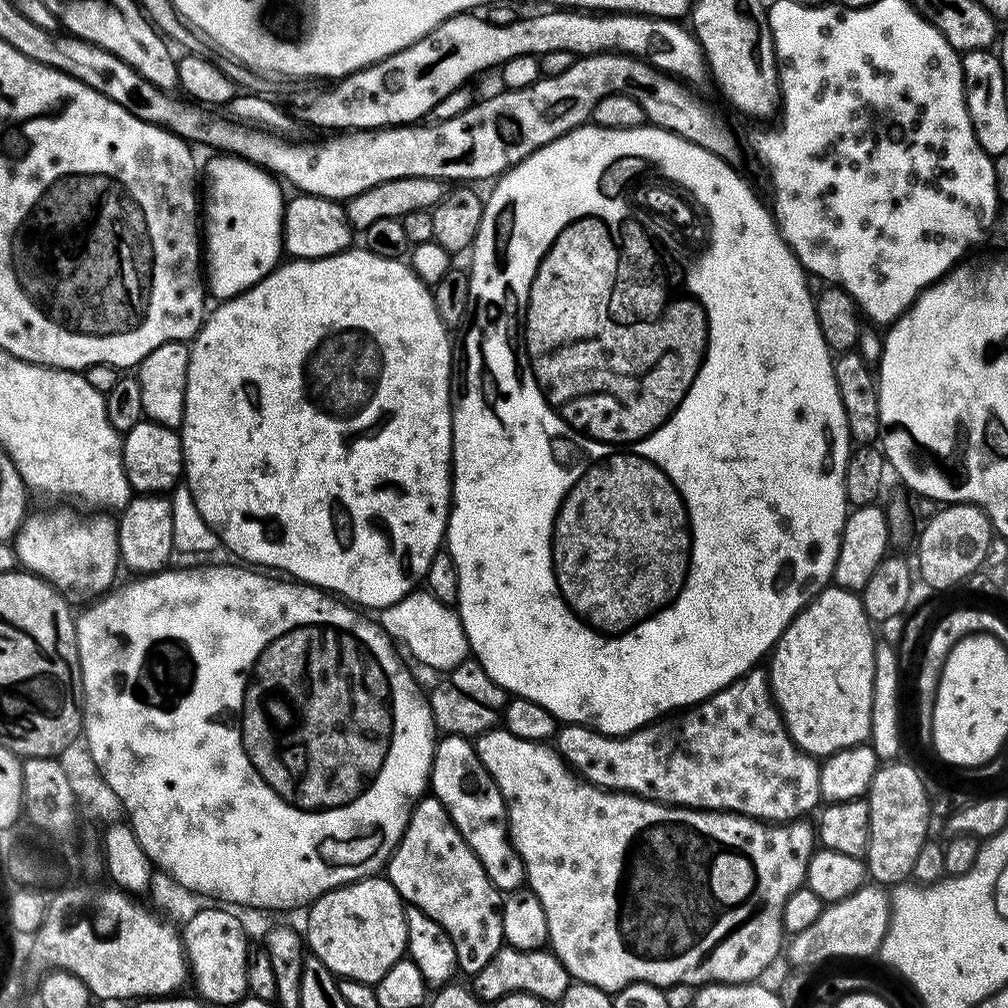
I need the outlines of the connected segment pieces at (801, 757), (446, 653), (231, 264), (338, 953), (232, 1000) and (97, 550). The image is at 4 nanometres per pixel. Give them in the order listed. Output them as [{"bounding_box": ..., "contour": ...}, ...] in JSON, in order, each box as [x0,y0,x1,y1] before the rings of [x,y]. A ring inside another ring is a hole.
[{"bounding_box":[554,670,822,824],"contour":[[[764,670],[745,672],[733,684],[728,684],[720,692],[715,692],[713,696],[708,697],[707,700],[691,705],[687,710],[680,710],[675,714],[657,718],[651,724],[646,724],[626,736],[605,736],[603,732],[598,732],[595,728],[588,727],[587,724],[564,724],[554,737],[554,747],[577,776],[583,776],[597,788],[606,788],[610,792],[629,792],[647,800],[656,800],[659,804],[675,804],[677,808],[703,808],[705,812],[737,812],[739,816],[749,816],[751,820],[783,824],[807,817],[807,812],[815,813],[822,800],[820,764],[817,757],[807,756],[790,738],[784,725],[784,719],[780,716],[780,709],[776,706],[776,699],[772,697],[772,687],[768,685],[768,673]]]},{"bounding_box":[378,590,469,670],"contour":[[[413,590],[389,608],[379,609],[378,623],[389,636],[401,645],[404,643],[414,659],[421,660],[428,668],[450,670],[458,666],[458,662],[469,659],[468,639],[459,611],[453,605],[438,602],[438,598],[434,598],[427,590]]]},{"bounding_box":[202,154,286,302],"contour":[[[216,154],[213,156],[215,157],[208,164],[208,217],[205,215],[202,220],[202,252],[206,257],[207,291],[211,295],[213,292],[217,296],[215,299],[223,302],[231,300],[233,296],[240,295],[241,292],[245,292],[248,288],[253,288],[262,277],[269,276],[273,268],[281,263],[282,249],[284,247],[284,209],[286,207],[286,196],[280,193],[281,185],[278,183],[277,177],[273,176],[271,172],[264,171],[258,165],[250,163],[249,160],[239,160],[236,156],[227,154]]]},{"bounding_box":[307,875,408,986],"contour":[[[383,875],[344,884],[322,894],[307,909],[307,947],[333,976],[375,986],[394,962],[405,959],[408,951],[405,907],[406,901]]]},{"bounding_box":[182,906,250,1006],"contour":[[[224,906],[201,907],[189,921],[182,924],[184,954],[188,958],[190,980],[196,983],[195,995],[212,1004],[235,1006],[249,995],[246,982],[246,958],[250,951],[244,924],[235,916],[235,911]]]},{"bounding_box":[14,512,122,602],"contour":[[[36,512],[25,515],[14,537],[16,563],[23,571],[40,576],[50,586],[54,586],[64,595],[65,600],[75,602],[95,602],[105,595],[117,583],[116,571],[122,568],[117,521],[108,514],[88,514],[92,516],[75,516],[72,512]]]}]

